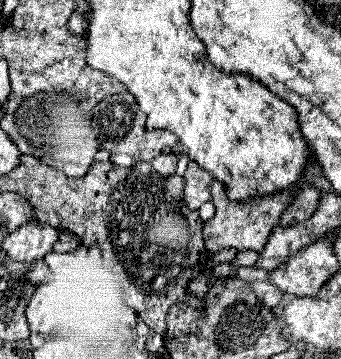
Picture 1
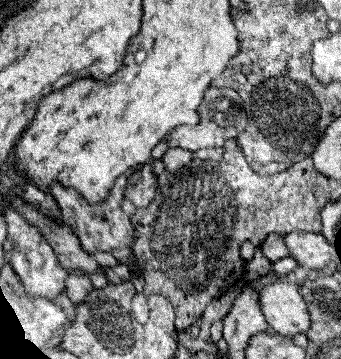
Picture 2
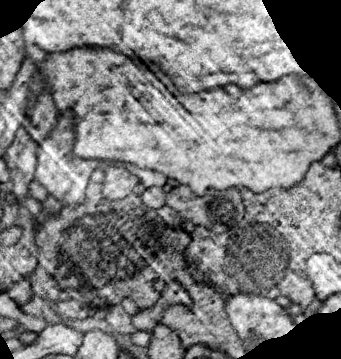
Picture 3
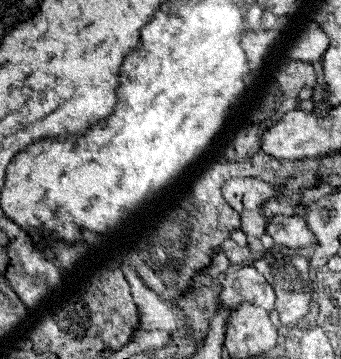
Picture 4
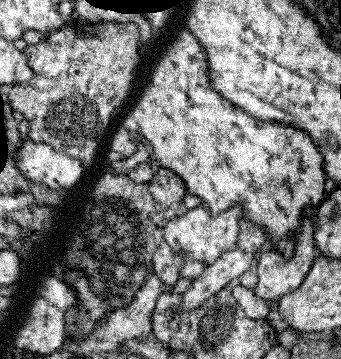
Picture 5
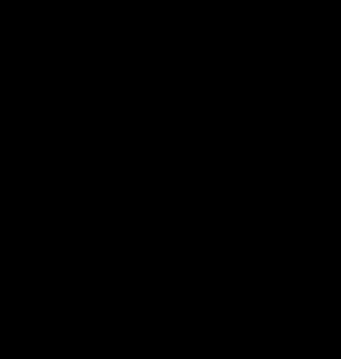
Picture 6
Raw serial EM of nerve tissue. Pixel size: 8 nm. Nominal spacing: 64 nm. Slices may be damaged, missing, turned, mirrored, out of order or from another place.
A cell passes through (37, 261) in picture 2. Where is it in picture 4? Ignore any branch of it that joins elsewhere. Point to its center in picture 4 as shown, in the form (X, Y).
(40, 286)

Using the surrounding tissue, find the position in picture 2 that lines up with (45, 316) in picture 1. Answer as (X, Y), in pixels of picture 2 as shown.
(291, 319)

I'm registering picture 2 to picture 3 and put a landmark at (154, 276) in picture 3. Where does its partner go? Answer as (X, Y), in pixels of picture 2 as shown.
(247, 207)

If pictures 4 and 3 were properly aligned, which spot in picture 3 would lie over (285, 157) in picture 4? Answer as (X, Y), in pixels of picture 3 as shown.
(226, 314)

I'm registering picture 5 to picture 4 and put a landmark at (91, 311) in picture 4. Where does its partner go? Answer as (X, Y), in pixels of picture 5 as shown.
(196, 329)

